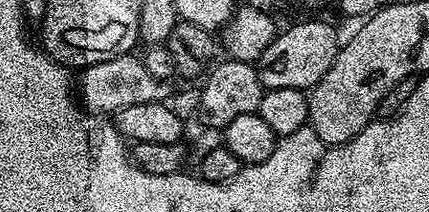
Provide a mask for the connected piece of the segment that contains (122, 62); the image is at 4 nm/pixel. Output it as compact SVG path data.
M128 53L82 68L77 75L77 95L88 112L114 113L127 108L128 105L167 103L177 90L176 84L173 84L171 79L153 77L153 73L145 69L138 54Z

